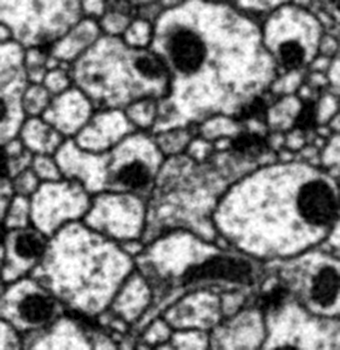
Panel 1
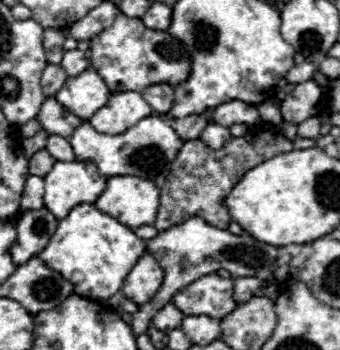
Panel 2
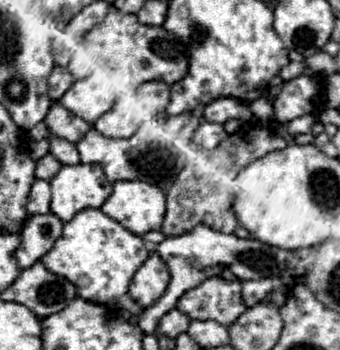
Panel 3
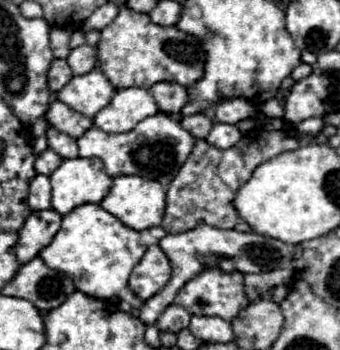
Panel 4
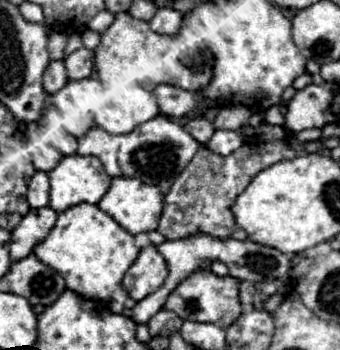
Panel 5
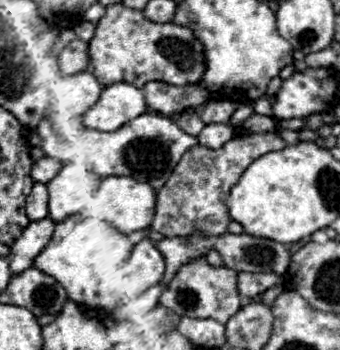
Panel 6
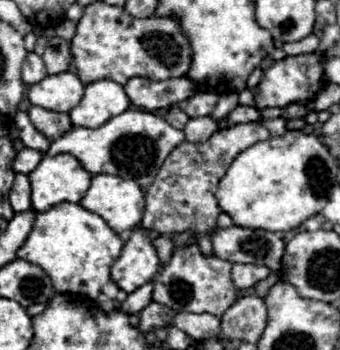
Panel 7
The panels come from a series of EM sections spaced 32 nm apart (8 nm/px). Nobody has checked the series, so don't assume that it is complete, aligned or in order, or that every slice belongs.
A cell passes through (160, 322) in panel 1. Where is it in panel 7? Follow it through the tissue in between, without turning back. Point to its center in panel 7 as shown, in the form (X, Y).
(156, 316)

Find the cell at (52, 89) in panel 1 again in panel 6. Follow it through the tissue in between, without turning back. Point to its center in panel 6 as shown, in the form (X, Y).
(75, 58)

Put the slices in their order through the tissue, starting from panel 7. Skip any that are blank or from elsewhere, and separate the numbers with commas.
7, 6, 5, 4, 3, 2, 1

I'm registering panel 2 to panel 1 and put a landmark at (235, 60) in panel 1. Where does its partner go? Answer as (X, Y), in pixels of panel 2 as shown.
(253, 46)

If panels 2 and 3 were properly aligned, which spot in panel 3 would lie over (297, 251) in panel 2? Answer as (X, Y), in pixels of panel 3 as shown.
(303, 254)

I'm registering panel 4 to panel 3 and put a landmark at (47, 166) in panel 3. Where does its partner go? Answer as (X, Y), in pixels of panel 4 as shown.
(47, 160)

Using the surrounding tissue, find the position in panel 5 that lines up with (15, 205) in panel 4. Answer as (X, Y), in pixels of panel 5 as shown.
(12, 200)

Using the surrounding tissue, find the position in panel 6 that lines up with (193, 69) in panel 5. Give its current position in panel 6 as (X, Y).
(180, 64)

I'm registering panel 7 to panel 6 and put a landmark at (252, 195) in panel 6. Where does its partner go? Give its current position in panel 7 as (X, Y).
(240, 185)

